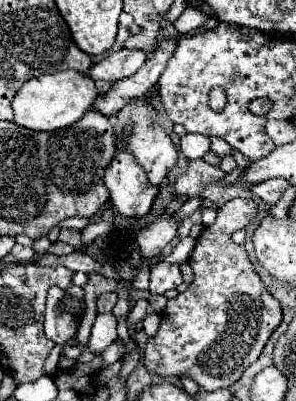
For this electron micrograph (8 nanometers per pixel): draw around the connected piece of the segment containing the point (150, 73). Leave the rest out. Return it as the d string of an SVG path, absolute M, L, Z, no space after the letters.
M165 39L159 43L159 47L149 55L145 65L131 77L125 77L121 81L111 83L107 93L97 95L93 109L99 111L105 117L115 115L123 105L127 105L133 99L145 97L147 91L157 85L157 79L161 77L169 57L173 57L175 49L175 39Z

